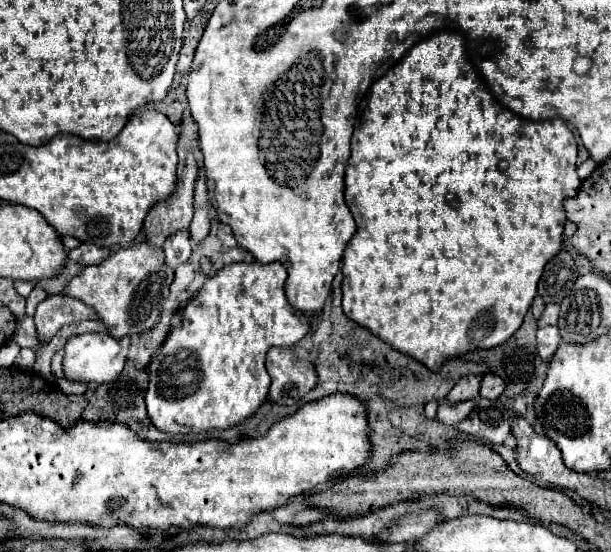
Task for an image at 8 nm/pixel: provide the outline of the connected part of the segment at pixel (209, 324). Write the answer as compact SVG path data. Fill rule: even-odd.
M237 262L223 266L187 302L179 324L173 326L165 342L159 346L155 358L147 366L147 414L161 432L187 434L211 428L225 430L247 420L265 402L269 392L265 354L273 346L295 346L311 330L309 316L289 304L283 290L285 280L287 272L281 262Z

